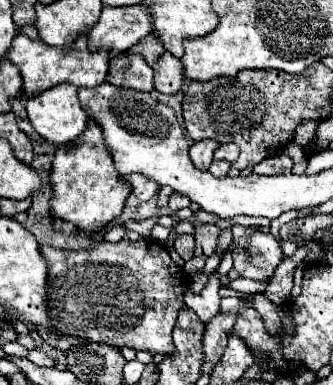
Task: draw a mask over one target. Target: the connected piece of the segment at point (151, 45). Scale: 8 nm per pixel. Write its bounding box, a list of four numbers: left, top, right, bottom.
[126,32,164,66]

